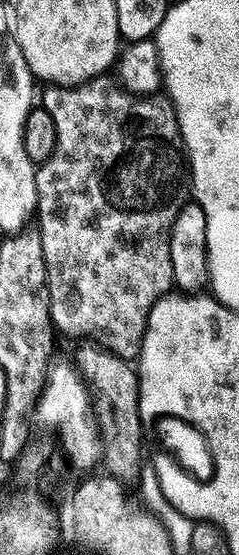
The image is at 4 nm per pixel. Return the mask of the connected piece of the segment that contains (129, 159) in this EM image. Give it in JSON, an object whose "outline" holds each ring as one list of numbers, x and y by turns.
{"outline":[[100,76,80,86,48,85,44,90,47,91,44,94,42,91,41,106,49,112,49,116,53,116,53,124,57,124,57,148,53,148,53,156,49,156,49,160,45,160,36,169,35,183,39,197,37,229,41,248,44,249,52,324,60,335,63,333,71,338,83,338,79,340,101,346,108,354,115,354,118,358,138,359,143,333,147,327,147,317,153,304,157,304,157,300,164,294,172,293,175,286,173,260,169,260,169,236,173,228,173,220,177,220,177,212,181,212,193,190,189,181,189,166,185,161,185,147,183,138,179,135,179,121,175,118,175,109,167,100,155,102,159,100,151,96,132,96,126,93,118,81,111,76]]}

